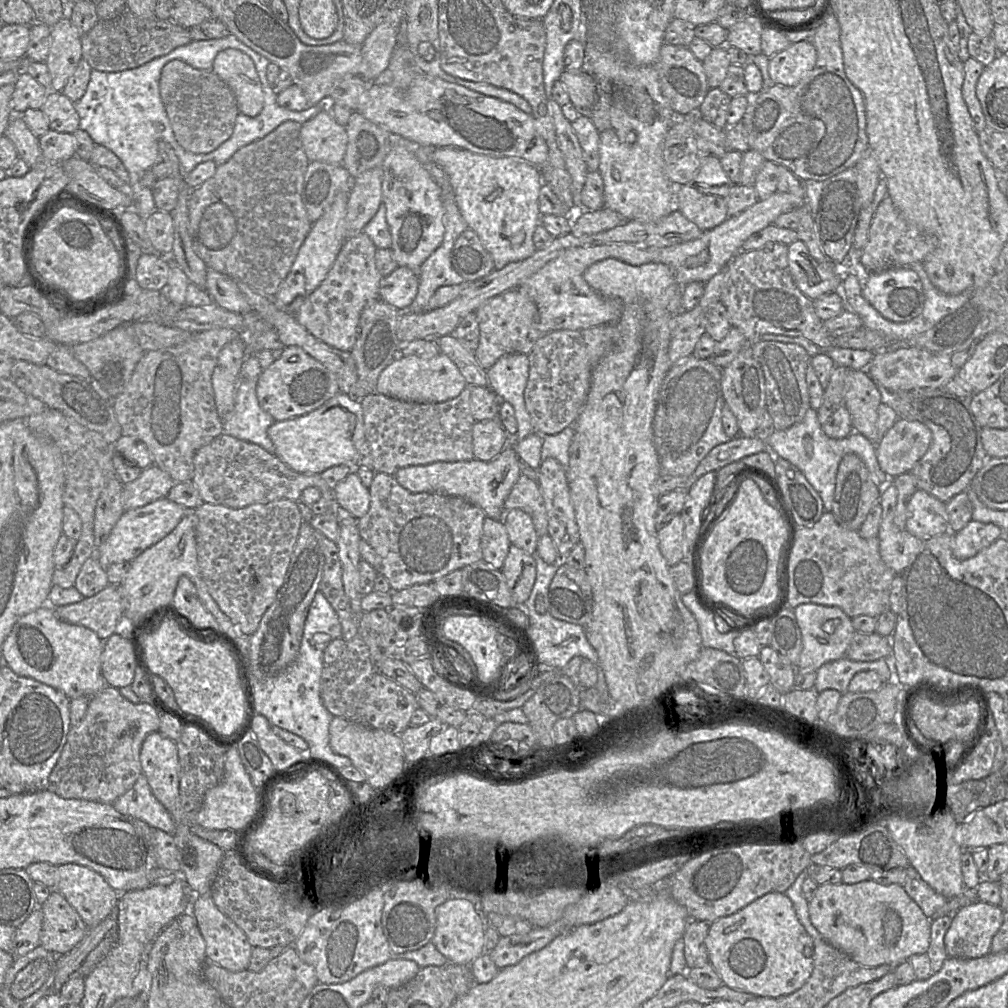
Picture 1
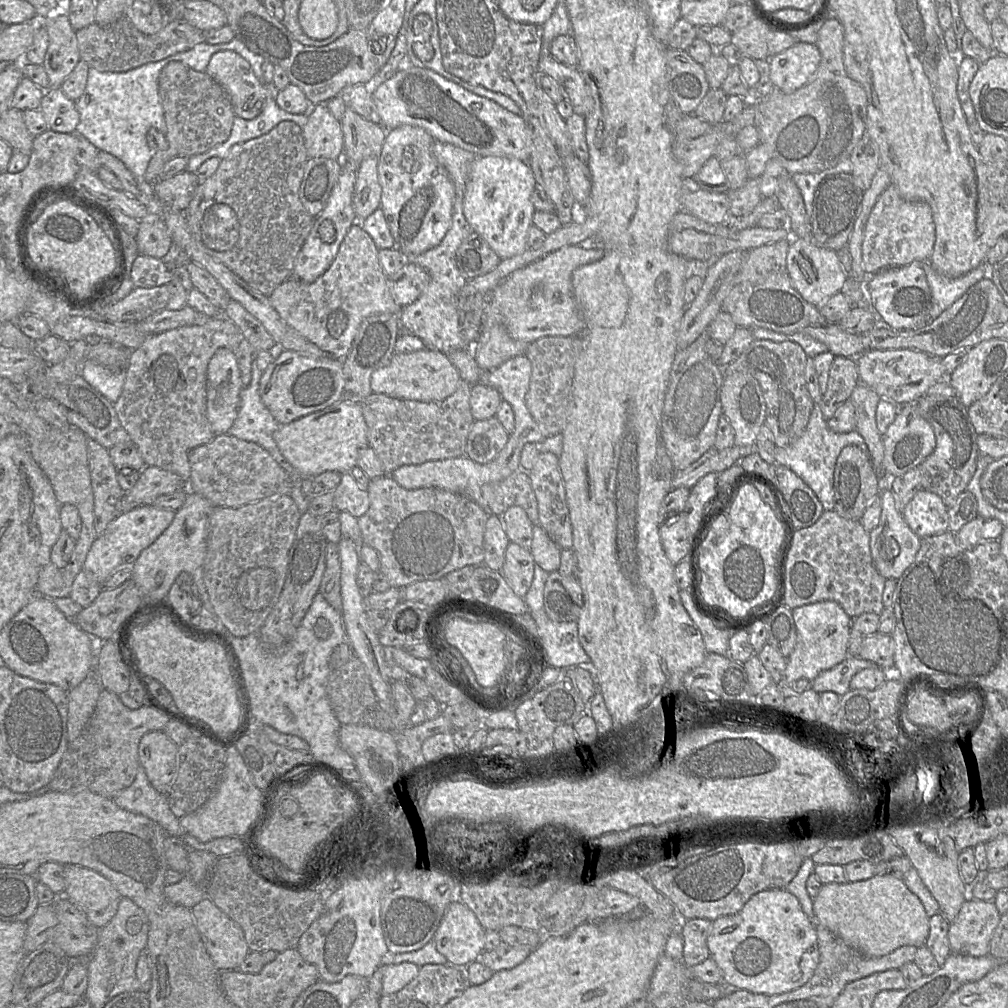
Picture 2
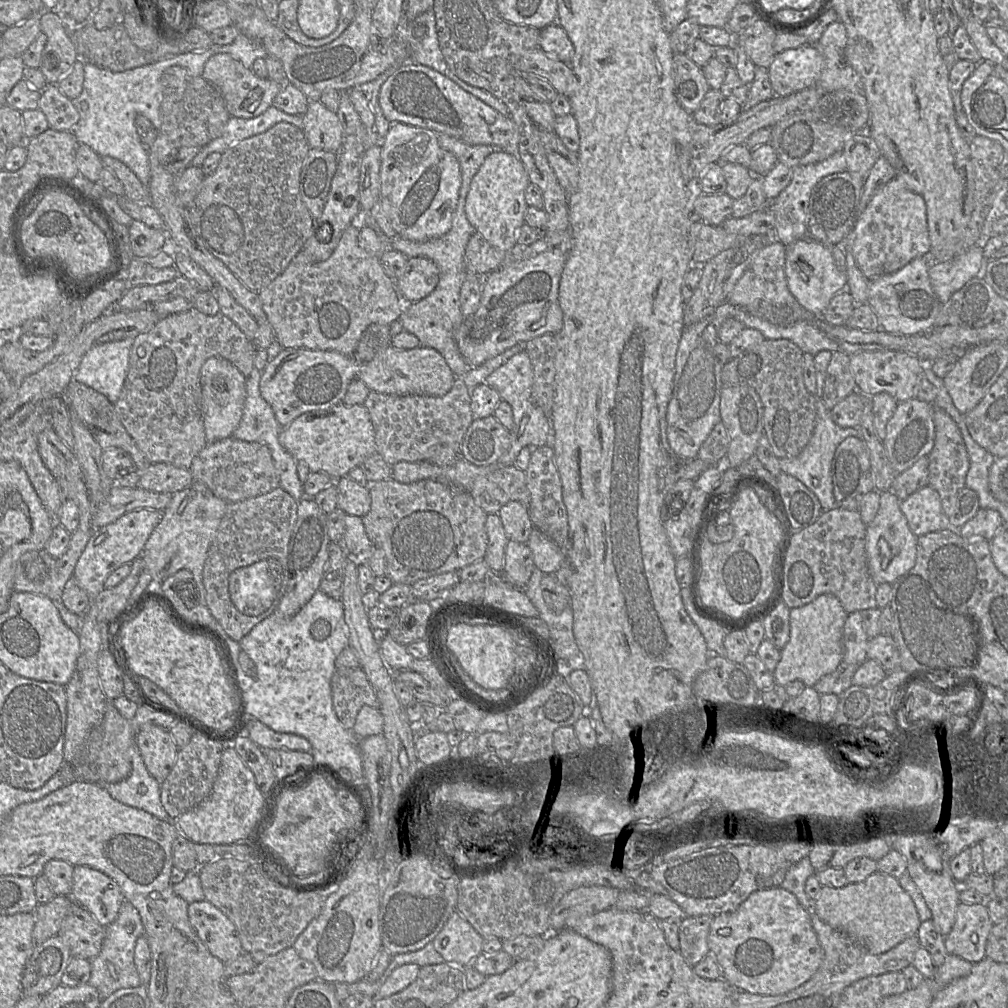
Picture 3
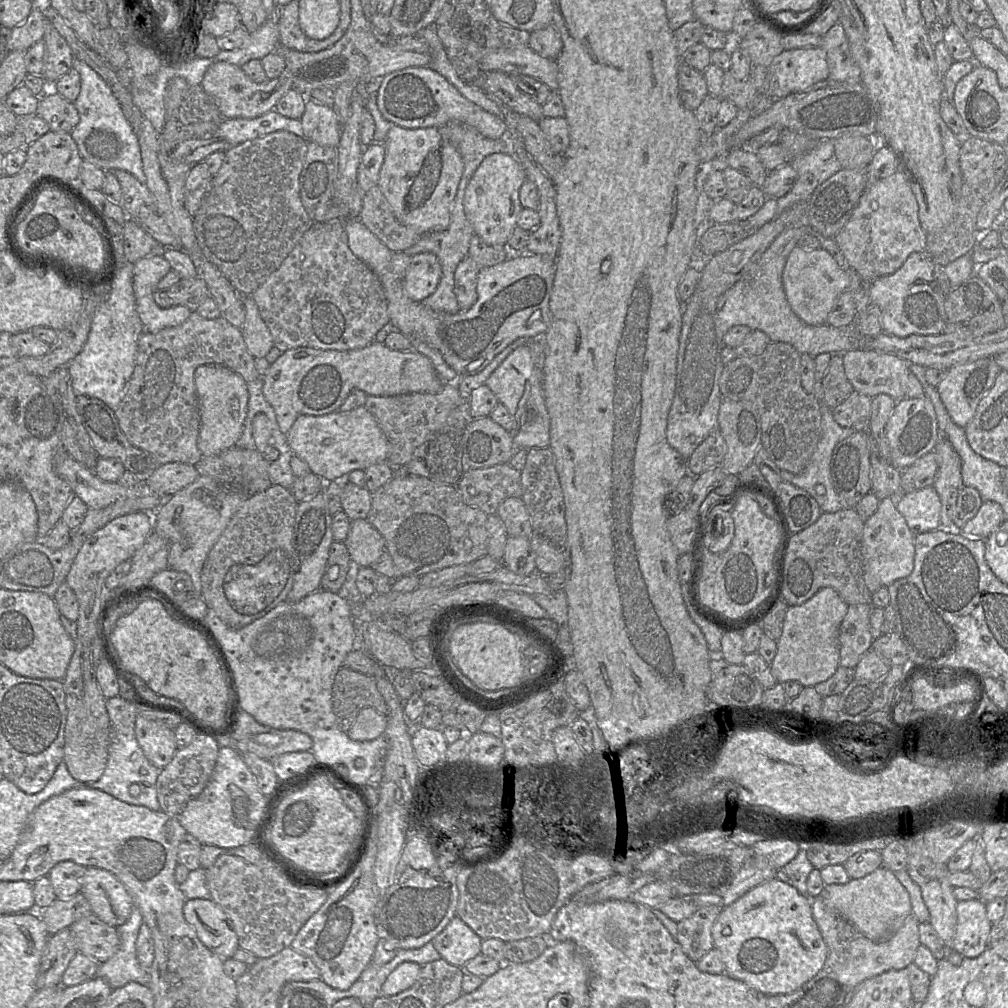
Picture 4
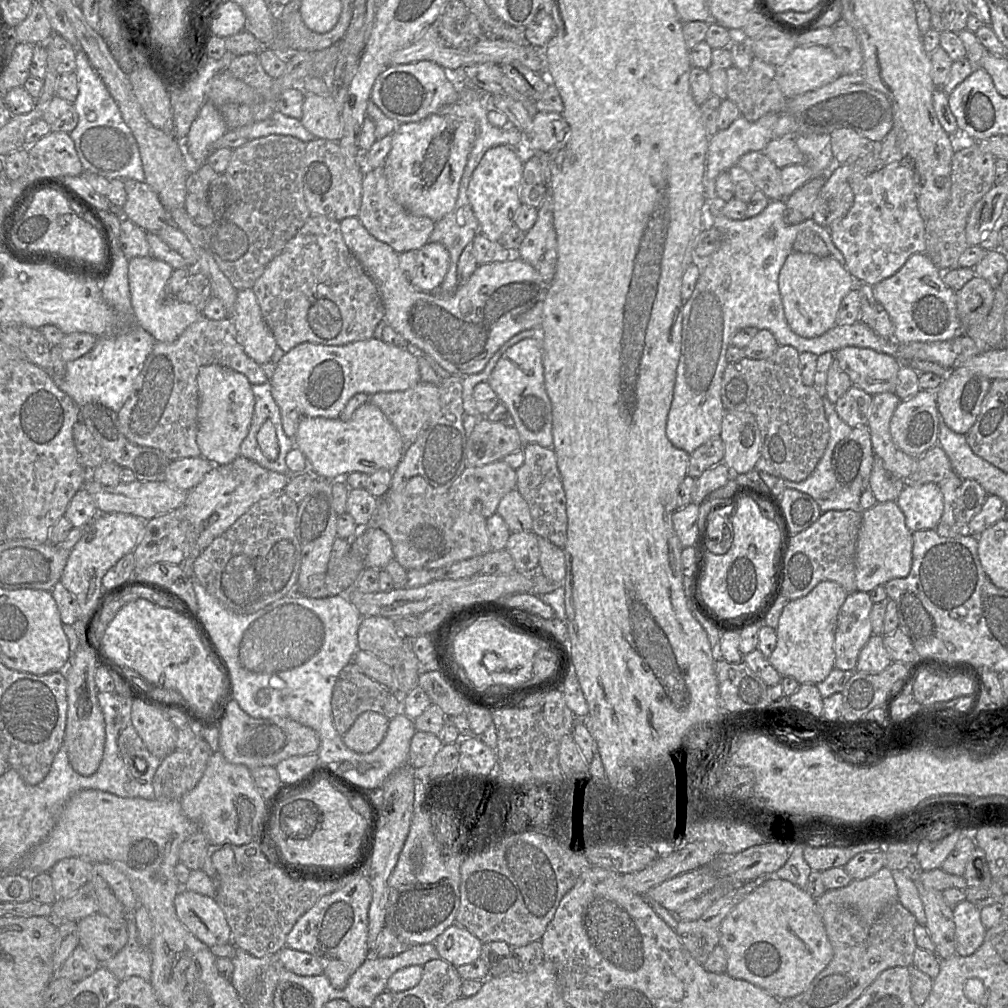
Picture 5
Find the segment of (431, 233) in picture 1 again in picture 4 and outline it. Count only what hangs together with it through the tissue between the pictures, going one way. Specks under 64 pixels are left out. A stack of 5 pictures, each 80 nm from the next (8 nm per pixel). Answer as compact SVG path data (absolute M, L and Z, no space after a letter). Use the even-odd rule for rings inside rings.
M393 125L383 143L385 158L378 186L398 221L422 234L447 229L464 171L459 151L443 138L437 127L405 128Z

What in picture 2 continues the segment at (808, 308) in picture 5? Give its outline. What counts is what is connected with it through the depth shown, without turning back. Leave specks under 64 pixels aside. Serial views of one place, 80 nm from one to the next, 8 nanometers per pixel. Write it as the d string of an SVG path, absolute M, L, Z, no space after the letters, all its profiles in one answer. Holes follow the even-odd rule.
M792 238L786 258L786 267L793 287L809 303L819 307L828 298L838 292L847 279L841 267L837 252L823 248L803 238Z

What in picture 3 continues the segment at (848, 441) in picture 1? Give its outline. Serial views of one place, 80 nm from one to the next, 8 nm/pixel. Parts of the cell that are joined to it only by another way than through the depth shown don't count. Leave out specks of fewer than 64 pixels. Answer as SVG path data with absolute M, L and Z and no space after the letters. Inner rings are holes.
M822 399L816 400L816 420L812 436L795 457L779 459L781 472L787 473L801 481L818 498L822 511L829 511L837 507L831 480L831 464L838 445L849 436L861 437L859 428L842 428L832 419L831 411L828 410Z

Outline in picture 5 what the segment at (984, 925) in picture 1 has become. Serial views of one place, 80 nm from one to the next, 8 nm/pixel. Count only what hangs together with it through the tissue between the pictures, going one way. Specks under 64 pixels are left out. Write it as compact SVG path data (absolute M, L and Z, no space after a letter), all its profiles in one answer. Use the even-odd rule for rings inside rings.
M964 900L953 908L955 948L959 956L972 955L984 942L987 929L980 918L980 910Z

